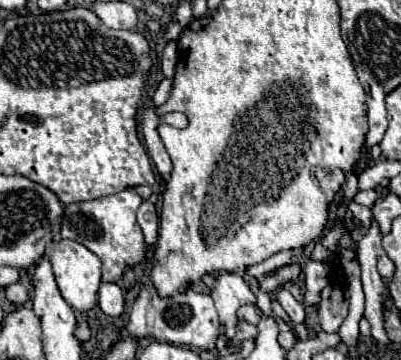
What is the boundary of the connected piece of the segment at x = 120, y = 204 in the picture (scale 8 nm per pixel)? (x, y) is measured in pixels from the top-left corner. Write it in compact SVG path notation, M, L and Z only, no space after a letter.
M126 189L108 197L100 197L94 201L68 205L62 219L62 237L72 239L84 247L88 247L102 261L102 281L116 283L122 279L124 271L136 267L146 257L146 247L142 239L142 231L136 223L136 211L142 199L136 189Z

